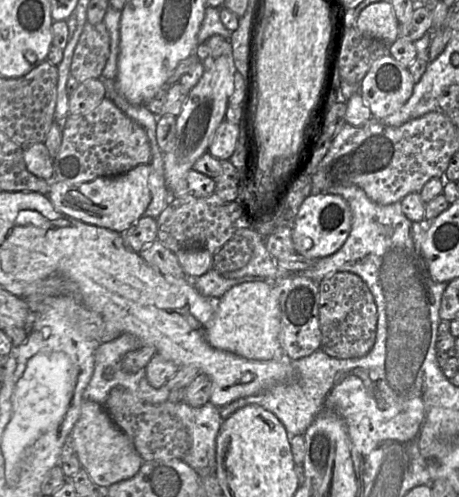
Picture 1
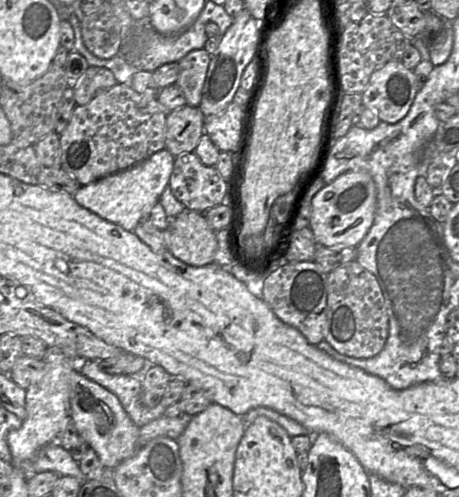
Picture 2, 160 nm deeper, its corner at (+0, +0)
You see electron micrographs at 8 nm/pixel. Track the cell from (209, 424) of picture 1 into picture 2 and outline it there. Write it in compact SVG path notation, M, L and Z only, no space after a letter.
M163 414L161 417L152 420L140 428L138 449L150 440L161 436L178 440L191 419L192 416L188 414L182 414L179 417L168 417Z

